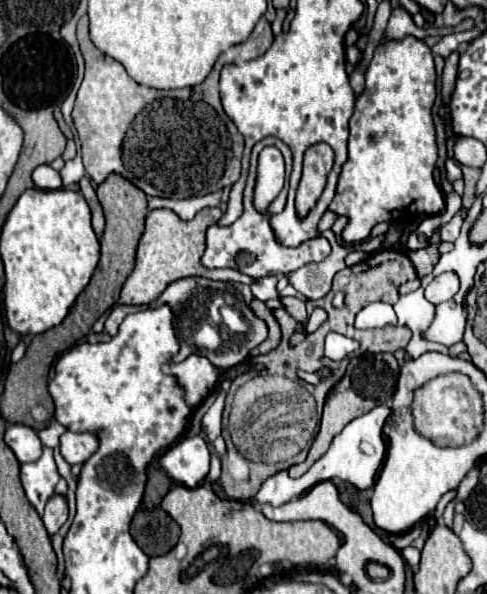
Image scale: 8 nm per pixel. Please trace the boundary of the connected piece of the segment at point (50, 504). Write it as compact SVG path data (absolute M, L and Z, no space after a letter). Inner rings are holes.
M53 493L49 497L49 501L45 505L45 513L43 513L43 523L45 523L47 531L55 533L67 521L67 515L69 515L67 497L59 495L59 493Z

